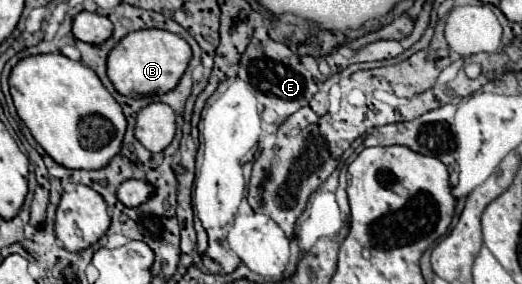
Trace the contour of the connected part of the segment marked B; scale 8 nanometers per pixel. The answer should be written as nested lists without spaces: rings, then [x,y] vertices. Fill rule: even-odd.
[[[143,29],[123,37],[119,45],[109,53],[107,75],[115,85],[115,89],[125,97],[161,95],[177,87],[189,61],[191,61],[191,47],[185,39],[163,29]]]

